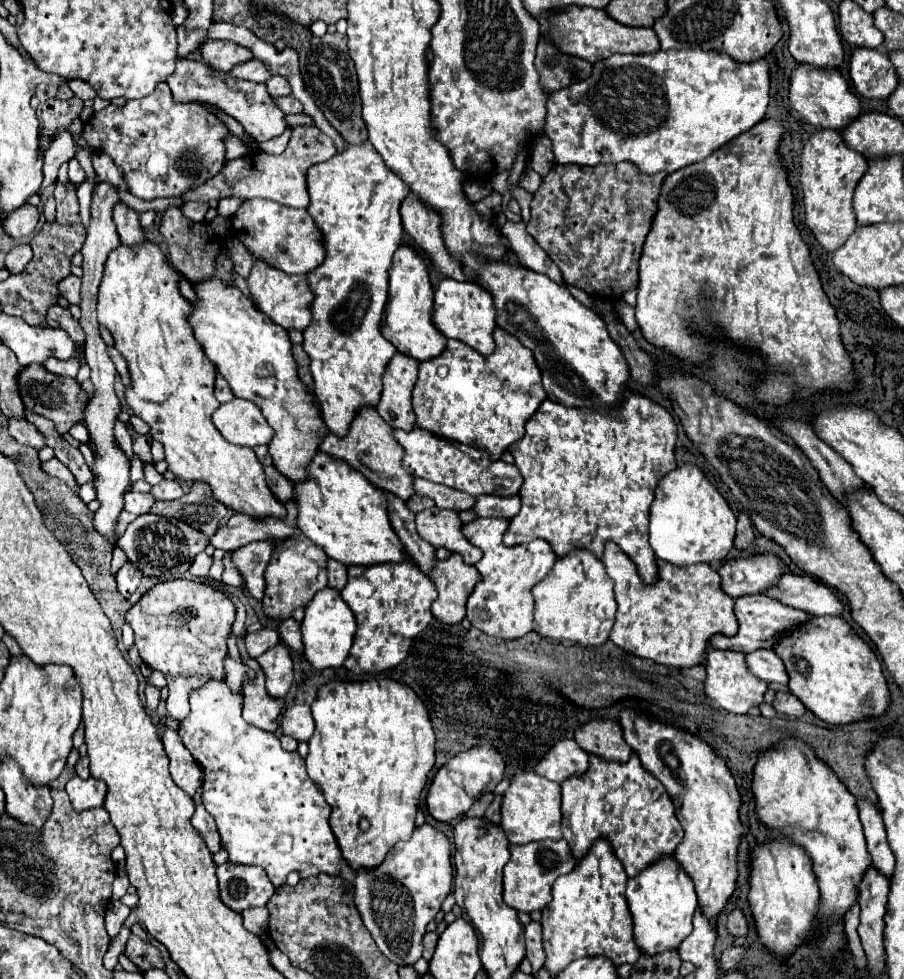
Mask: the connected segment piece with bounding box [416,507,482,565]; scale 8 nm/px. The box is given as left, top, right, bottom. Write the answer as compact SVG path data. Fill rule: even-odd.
M438 507L424 509L416 515L416 529L432 547L446 547L448 551L460 553L468 565L476 565L482 559L482 551L464 537L462 521L456 511Z

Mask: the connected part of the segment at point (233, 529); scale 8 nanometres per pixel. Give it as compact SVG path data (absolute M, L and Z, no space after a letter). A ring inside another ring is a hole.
M294 497L284 503L286 507L286 517L264 517L264 519L254 519L248 515L232 515L230 521L220 527L212 535L212 545L216 549L224 551L234 551L246 543L252 541L266 541L266 539L286 539L296 531L296 501Z

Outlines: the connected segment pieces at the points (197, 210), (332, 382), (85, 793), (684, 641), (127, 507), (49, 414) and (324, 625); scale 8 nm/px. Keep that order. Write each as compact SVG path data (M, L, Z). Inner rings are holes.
M188 201L186 205L182 205L182 213L192 221L204 221L206 211L208 211L208 203L204 201Z
M368 141L362 145L346 145L342 153L336 153L332 159L310 167L308 191L308 213L324 233L326 259L306 275L314 293L314 303L312 321L302 331L302 345L312 361L310 371L314 377L314 395L320 403L322 419L336 437L344 437L362 407L378 405L382 393L382 375L396 353L396 347L390 341L384 341L380 333L380 321L388 301L388 269L392 255L404 241L400 203L410 191L408 185L384 165L382 157Z
M74 775L66 783L66 793L70 797L72 807L76 811L84 811L84 809L92 809L92 807L102 807L104 805L106 785L104 785L104 781L94 779L94 777L80 779L78 775Z
M608 543L604 551L604 567L614 581L618 601L616 623L610 639L630 655L672 669L690 669L702 665L712 635L724 633L732 637L738 633L738 621L732 611L734 599L720 589L720 575L706 563L682 569L658 561L660 579L654 585L646 585L628 555L614 543Z
M130 491L124 495L124 511L132 513L132 515L146 515L150 513L150 507L154 505L154 497L150 493L138 493L138 491Z
M28 365L20 371L20 395L22 395L24 407L54 421L58 433L68 433L72 425L84 423L84 409L90 401L88 393L82 389L82 385L76 379L48 373L44 371L42 365Z
M326 587L326 589L318 591L314 595L314 599L306 605L306 615L302 621L304 657L316 671L340 667L350 653L354 633L356 633L356 619L336 589Z

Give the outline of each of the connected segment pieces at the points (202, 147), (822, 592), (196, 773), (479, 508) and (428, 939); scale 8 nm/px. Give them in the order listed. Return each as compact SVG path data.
M166 83L156 85L148 97L126 101L124 107L108 105L94 113L82 131L94 151L102 151L114 159L124 173L130 193L144 201L180 197L220 173L226 161L224 137L228 133L228 127L204 105L172 101Z
M784 573L780 581L762 591L764 595L778 599L784 605L798 607L802 611L818 615L840 615L844 605L836 591L826 587L824 583L812 579L810 575L796 575L796 573Z
M166 729L162 733L162 743L170 757L170 775L172 775L174 783L180 789L184 789L190 797L194 797L198 789L202 787L202 771L200 771L198 763L194 761L190 751L180 741L178 731Z
M480 497L474 505L478 517L512 519L520 511L520 497Z
M426 933L426 935L424 935L424 955L422 955L422 957L424 957L426 961L434 955L436 941L438 941L438 933Z

